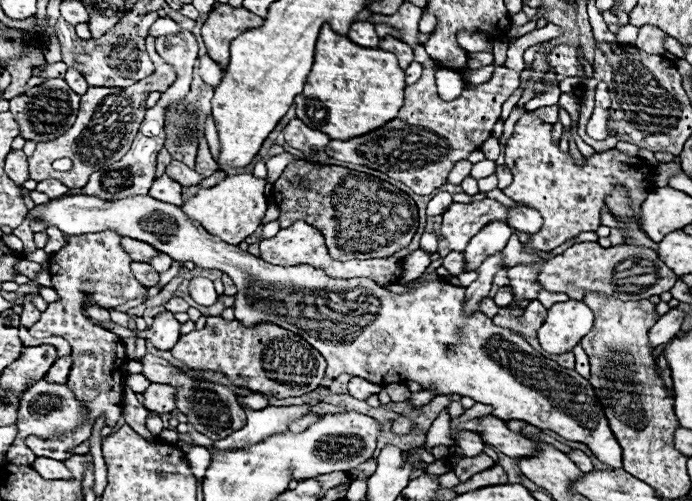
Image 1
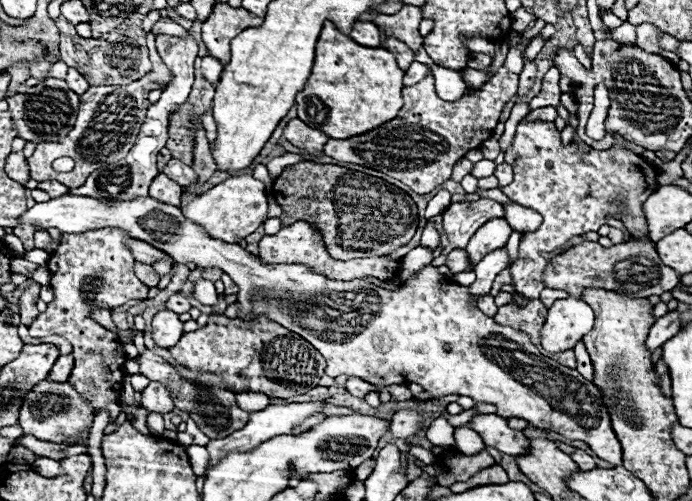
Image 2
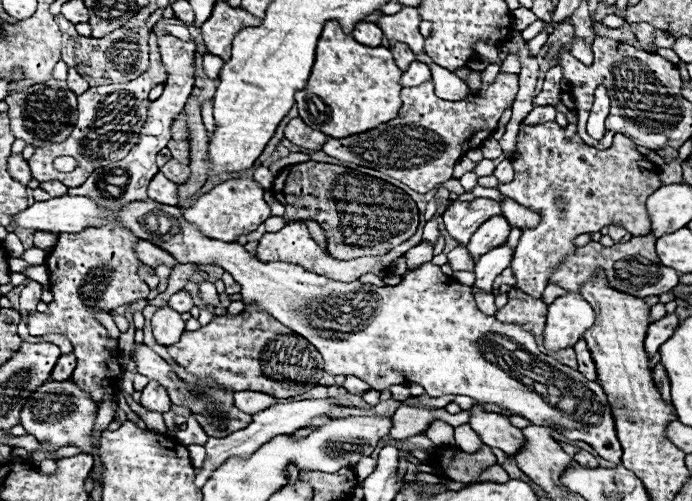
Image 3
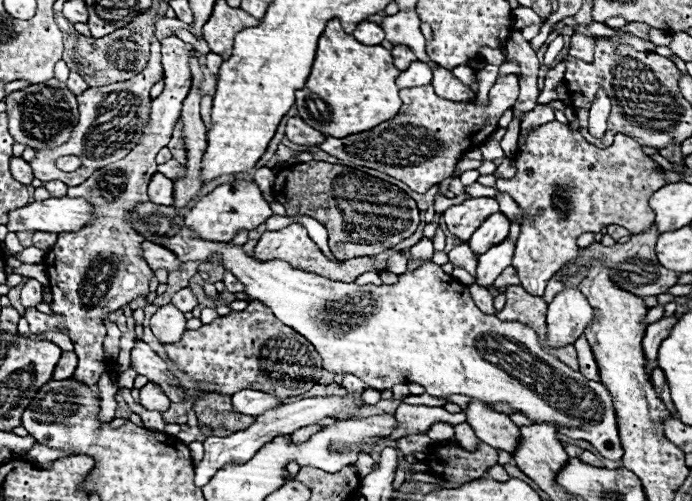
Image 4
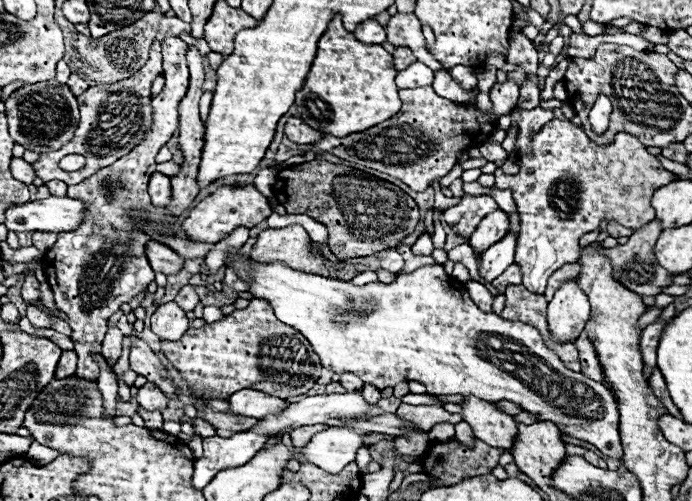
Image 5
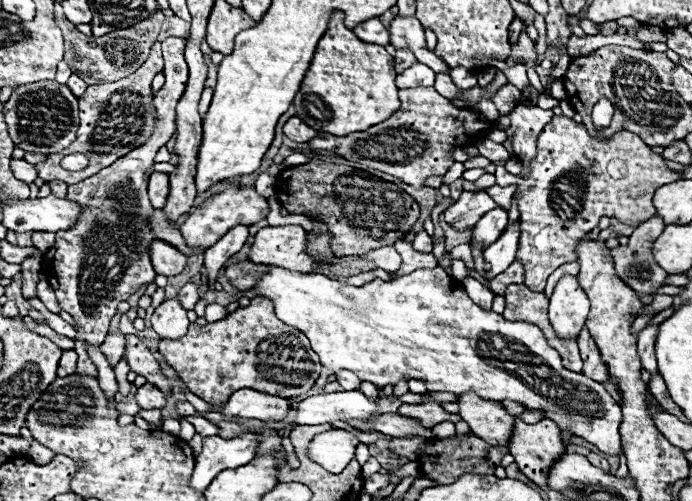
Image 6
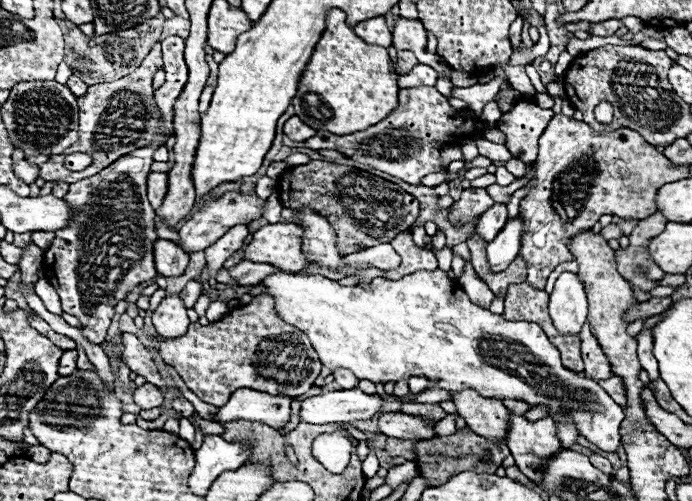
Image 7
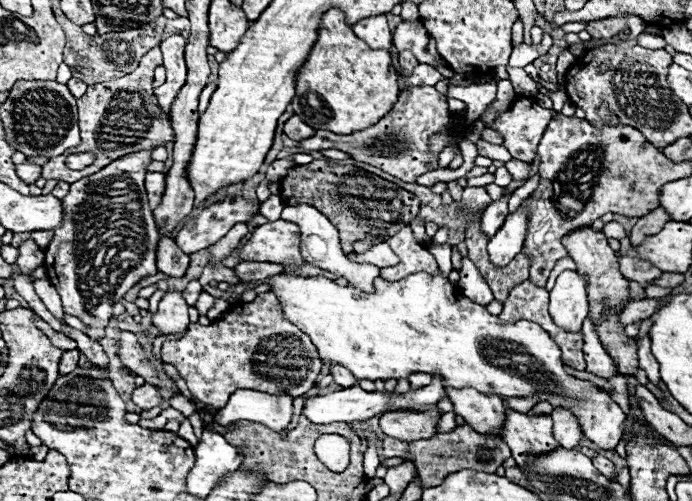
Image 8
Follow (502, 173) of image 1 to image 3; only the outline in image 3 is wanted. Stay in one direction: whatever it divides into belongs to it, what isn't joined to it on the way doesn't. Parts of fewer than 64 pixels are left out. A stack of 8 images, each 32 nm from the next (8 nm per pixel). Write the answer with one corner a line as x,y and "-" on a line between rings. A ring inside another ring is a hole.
504,160
496,166
494,170
494,176
498,178
498,181
501,183
508,183
514,178
514,168
512,167
512,162
510,160

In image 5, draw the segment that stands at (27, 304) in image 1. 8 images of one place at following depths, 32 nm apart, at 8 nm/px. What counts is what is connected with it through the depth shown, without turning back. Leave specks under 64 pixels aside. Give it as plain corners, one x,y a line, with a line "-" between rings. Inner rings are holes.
24,274
24,286
22,286
22,298
24,298
24,302
32,304
32,302
40,300
38,286
40,286
40,282
36,280
34,274

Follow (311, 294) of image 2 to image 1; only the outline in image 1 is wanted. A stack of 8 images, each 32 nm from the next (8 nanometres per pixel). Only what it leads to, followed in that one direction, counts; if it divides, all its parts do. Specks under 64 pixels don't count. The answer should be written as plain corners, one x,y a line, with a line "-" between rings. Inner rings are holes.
86,194
62,196
46,204
34,206
24,220
28,222
38,220
44,222
46,226
56,226
68,236
80,236
86,232
100,232
102,228
114,228
116,232
122,232
122,236
148,242
150,246
168,254
176,262
182,264
194,262
200,268
218,268
226,272
240,290
240,296
236,296
234,300
236,320
242,320
242,324
258,324
260,320
266,320
272,324
280,324
282,328
302,336
326,358
328,362
326,376
330,378
336,378
340,374
350,374
378,386
400,384
400,382
404,384
406,380
416,380
422,388
432,388
436,396
440,394
470,396
476,402
494,406
492,414
502,420
524,420
540,430
552,430
566,440
584,442
600,462
610,464
612,468
622,468
622,448
610,430
608,418
592,384
586,378
582,378
576,370
562,368
554,360
544,358
528,344
528,340
522,334
516,334
510,328
496,326
492,318
484,316
482,312
466,314
464,310
466,288
446,284
444,278
438,276
436,272
426,274
424,282
418,282
414,288
406,290
404,294
394,294
378,286
370,278
334,280
326,276
322,270
310,268
306,264
298,264
298,266
268,264
258,256
240,250
240,246
226,244
216,236
210,236
198,222
190,220
180,210
180,206
154,200
152,196
132,196
126,200
112,200
112,202
-
358,288
362,294
368,292
370,298
368,304
362,304
362,310
350,310
344,314
326,306
330,292
338,292
340,296
344,296
346,292

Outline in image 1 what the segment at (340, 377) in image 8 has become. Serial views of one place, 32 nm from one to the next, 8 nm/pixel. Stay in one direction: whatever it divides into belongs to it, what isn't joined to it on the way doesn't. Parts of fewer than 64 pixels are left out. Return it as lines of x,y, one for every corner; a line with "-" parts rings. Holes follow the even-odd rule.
352,378
352,380
348,382
348,392
350,392
350,396
354,396
354,398
358,398
358,400
366,400
370,394
378,394
380,390
382,390
382,388
370,384
368,380

